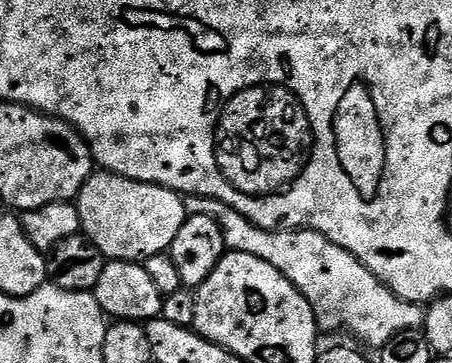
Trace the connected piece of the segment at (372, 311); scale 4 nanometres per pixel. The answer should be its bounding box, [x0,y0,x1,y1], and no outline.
[190,197,426,347]

